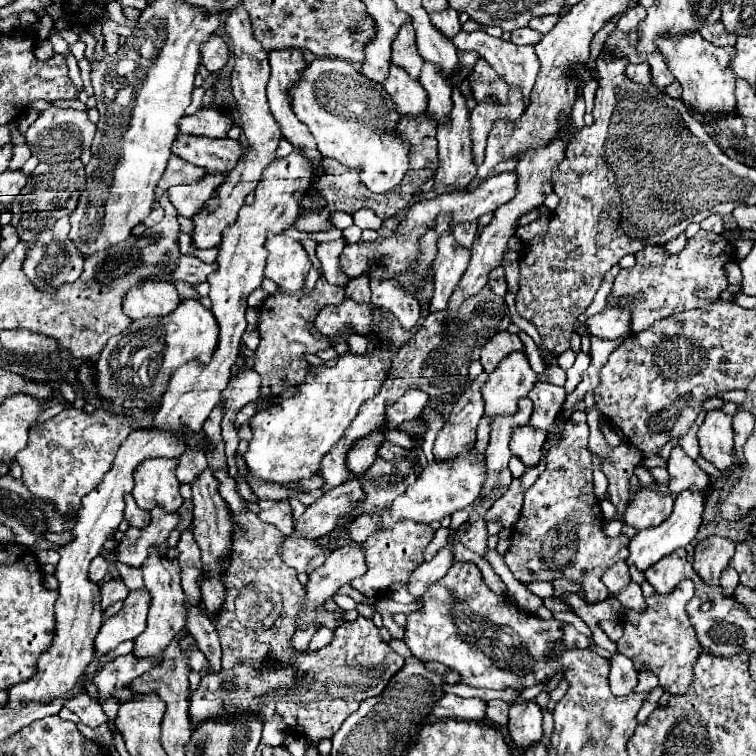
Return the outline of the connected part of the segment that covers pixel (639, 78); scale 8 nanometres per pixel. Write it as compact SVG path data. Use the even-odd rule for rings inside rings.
M643 62L643 64L627 64L627 76L633 80L633 82L639 82L643 86L653 86L653 80L651 80L651 72L649 72L649 64Z

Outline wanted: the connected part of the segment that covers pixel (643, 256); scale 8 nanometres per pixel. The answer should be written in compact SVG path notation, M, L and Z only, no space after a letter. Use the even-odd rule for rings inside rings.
M699 230L679 254L667 254L663 250L663 246L647 246L645 250L637 252L637 264L631 270L621 270L617 274L609 302L619 300L623 306L629 306L633 310L633 326L631 326L633 332L647 330L653 322L657 322L661 318L667 318L667 316L677 314L677 312L709 306L711 302L719 300L719 292L727 288L723 264L729 258L731 260L735 258L735 254L729 256L729 242L721 234L713 234L713 232L705 232L705 230Z

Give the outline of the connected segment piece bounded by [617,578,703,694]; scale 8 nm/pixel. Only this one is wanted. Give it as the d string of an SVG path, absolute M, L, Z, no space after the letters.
M685 578L677 584L677 588L669 594L655 594L647 598L647 612L639 614L633 610L623 612L623 626L625 634L619 638L619 650L633 660L635 668L639 664L647 664L659 676L659 684L669 694L685 694L685 690L693 682L693 666L701 654L701 646L695 638L695 630L687 616L687 604L695 594L693 580Z

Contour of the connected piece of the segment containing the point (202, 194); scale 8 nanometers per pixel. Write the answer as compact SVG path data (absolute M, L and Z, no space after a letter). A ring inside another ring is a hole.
M219 172L219 174L207 174L203 180L195 182L195 184L169 188L169 198L171 198L173 206L177 208L177 212L181 216L193 218L195 214L201 212L201 208L205 206L205 202L215 196L217 188L223 186L225 180L227 180L227 174L223 174L223 172Z

